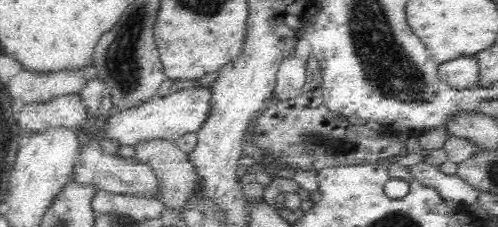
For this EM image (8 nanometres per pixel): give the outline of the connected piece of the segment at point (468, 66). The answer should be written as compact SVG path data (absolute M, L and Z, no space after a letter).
M469 56L435 65L435 71L446 87L459 91L476 86L479 76L478 62L475 57Z

